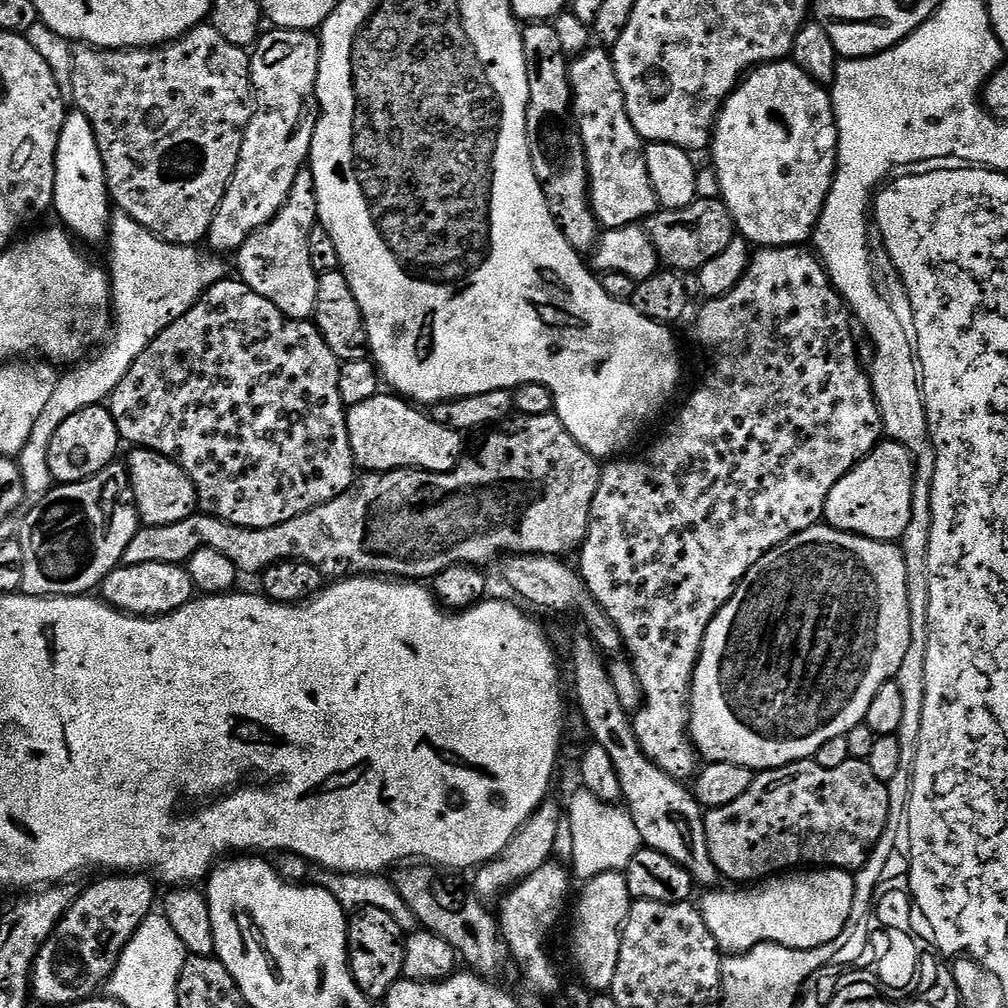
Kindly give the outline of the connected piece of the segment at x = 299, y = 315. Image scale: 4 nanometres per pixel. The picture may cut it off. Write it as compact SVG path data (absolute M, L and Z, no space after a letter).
M305 170L294 178L294 186L279 214L267 226L246 238L234 256L240 271L237 272L239 279L250 286L254 294L262 294L262 298L274 302L274 306L292 320L311 321L316 314L320 278L314 266L310 266L310 250L306 250L306 246L310 242L310 230L317 224L316 187L311 171Z

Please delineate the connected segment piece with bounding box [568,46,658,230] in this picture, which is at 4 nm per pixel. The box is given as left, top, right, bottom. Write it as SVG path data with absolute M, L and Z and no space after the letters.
M589 46L581 56L571 61L568 77L572 83L572 119L586 150L588 159L588 194L592 198L592 212L601 229L621 228L627 224L640 224L656 215L658 205L650 174L646 170L644 150L645 141L641 140L638 130L626 114L626 102L622 86L618 86L618 74L614 74L614 62L611 51L604 46Z

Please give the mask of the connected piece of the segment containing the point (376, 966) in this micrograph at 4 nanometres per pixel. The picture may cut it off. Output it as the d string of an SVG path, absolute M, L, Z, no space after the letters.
M364 908L351 913L348 922L348 965L356 985L369 1001L383 1001L404 975L404 941L406 933L385 910Z

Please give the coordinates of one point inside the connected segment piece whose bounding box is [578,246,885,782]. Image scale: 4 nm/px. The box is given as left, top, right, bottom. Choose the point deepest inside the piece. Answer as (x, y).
(786, 410)

